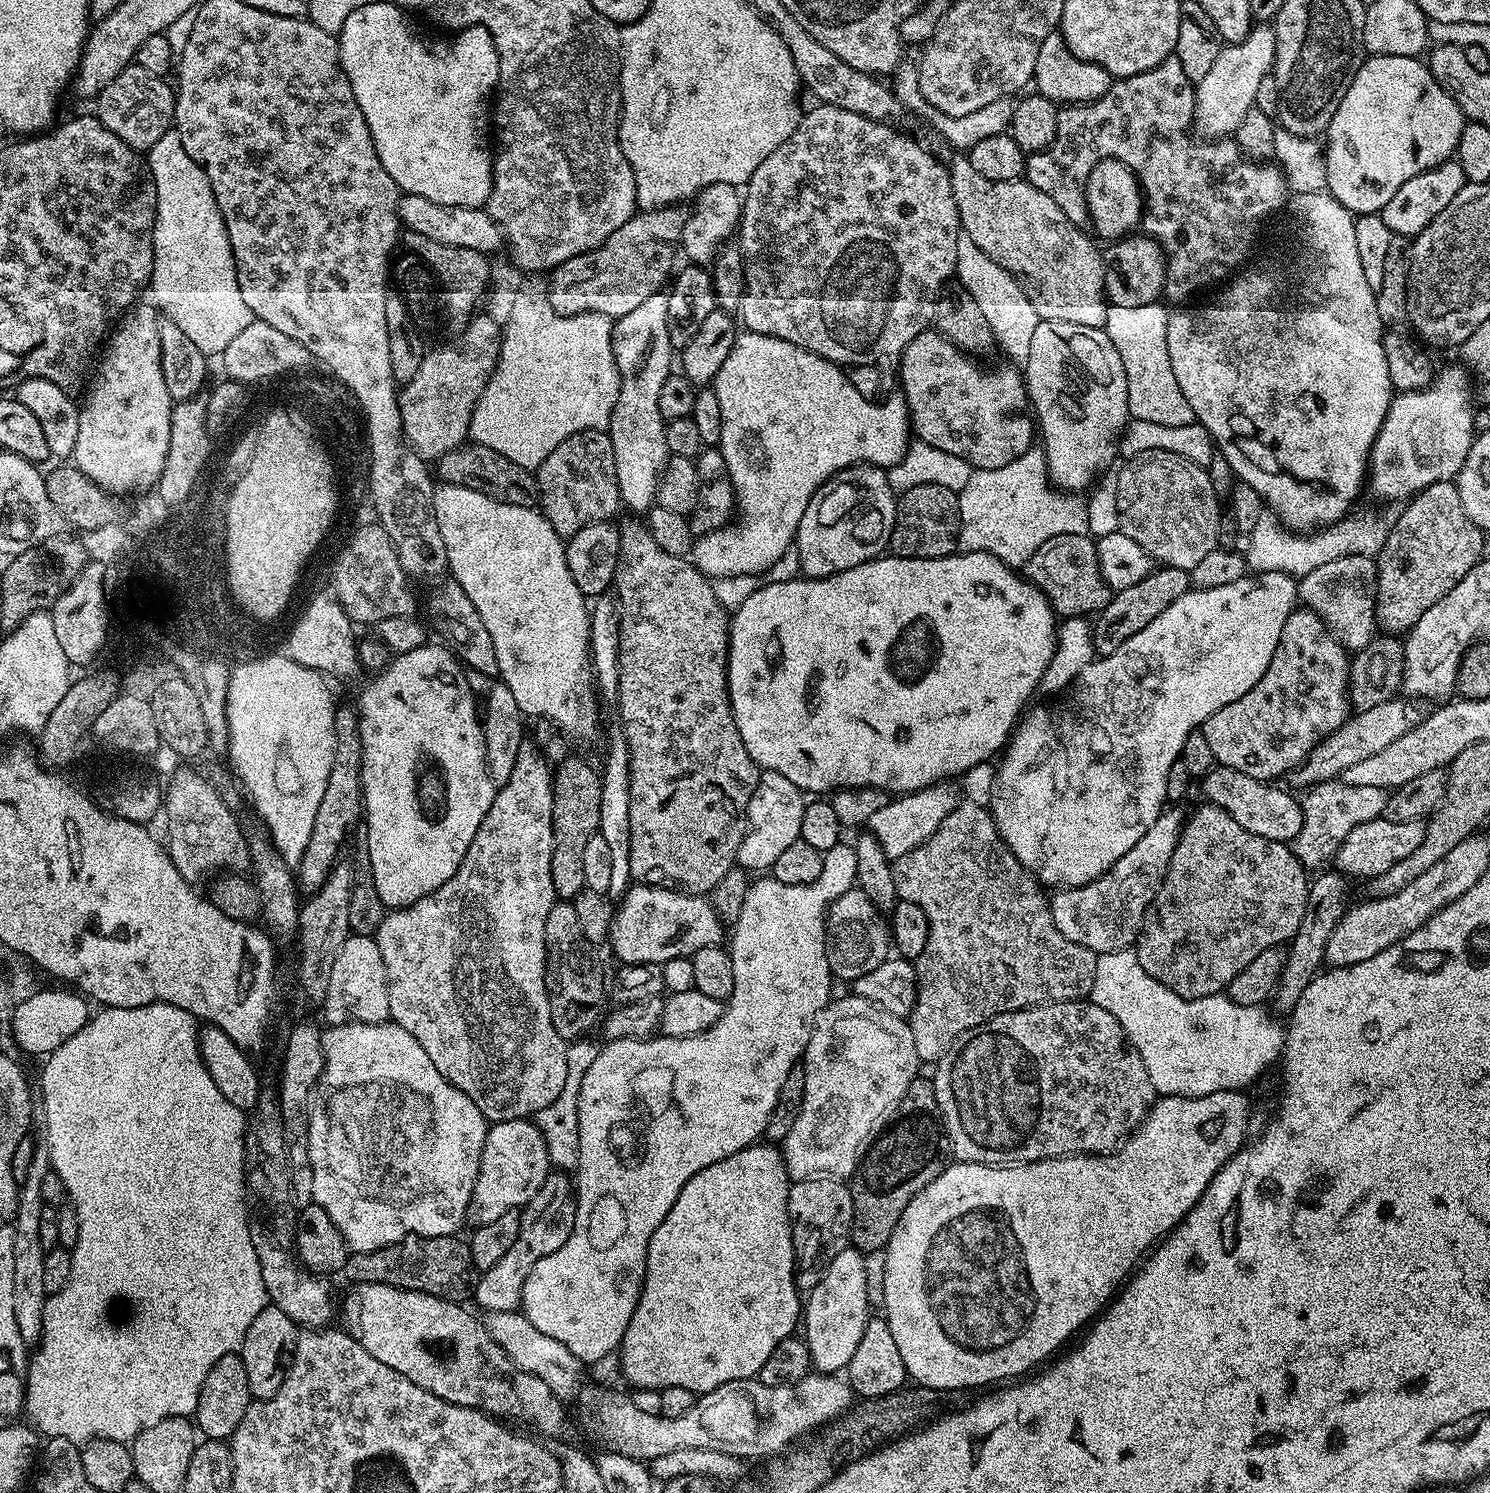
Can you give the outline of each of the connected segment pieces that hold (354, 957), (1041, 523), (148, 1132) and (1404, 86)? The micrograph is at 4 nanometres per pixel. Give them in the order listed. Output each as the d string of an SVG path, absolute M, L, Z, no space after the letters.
M351 934L335 955L331 967L330 984L322 1003L325 1025L346 1024L382 1024L389 1019L390 998L388 997L388 979L386 962L382 962L382 950L378 950L371 935Z
M1033 446L1026 454L1020 455L1014 462L998 470L975 469L966 486L959 492L961 529L958 548L963 552L986 552L998 557L1011 567L1022 566L1030 555L1042 546L1043 542L1058 534L1089 533L1089 512L1087 499L1079 493L1065 493L1057 490L1048 477L1048 464L1043 449Z
M151 1004L141 1008L110 1008L105 1007L100 1013L93 1015L74 1038L66 1038L58 1050L54 1050L43 1061L44 1073L40 1076L40 1088L44 1094L44 1124L48 1127L48 1159L51 1171L58 1174L64 1183L64 1191L70 1197L71 1203L76 1206L78 1214L78 1242L71 1249L72 1265L70 1266L70 1282L61 1292L53 1292L49 1295L44 1307L44 1333L39 1344L35 1345L36 1360L40 1363L40 1404L36 1400L29 1399L26 1404L26 1416L37 1420L39 1431L45 1437L57 1436L74 1442L77 1446L83 1446L97 1440L119 1440L131 1442L136 1439L143 1428L154 1426L171 1416L191 1417L198 1406L198 1394L202 1390L202 1382L206 1382L206 1374L210 1374L210 1368L218 1358L226 1354L236 1352L240 1343L246 1338L246 1330L250 1330L250 1322L262 1314L262 1310L269 1307L268 1291L264 1289L262 1282L262 1266L258 1262L258 1254L254 1251L254 1242L250 1242L250 1226L248 1225L248 1203L244 1201L244 1125L246 1123L245 1109L234 1106L234 1102L226 1102L222 1090L214 1084L214 1078L210 1076L210 1070L206 1070L204 1059L200 1057L200 1034L198 1031L197 1017L190 1015L186 1010L169 1004Z
M1368 56L1358 74L1354 74L1350 90L1346 90L1342 102L1338 102L1334 118L1330 118L1324 158L1327 191L1332 193L1335 200L1342 202L1350 213L1379 213L1386 202L1398 194L1399 188L1410 182L1410 178L1456 156L1465 123L1462 110L1454 98L1450 98L1450 94L1438 86L1427 63L1415 56Z

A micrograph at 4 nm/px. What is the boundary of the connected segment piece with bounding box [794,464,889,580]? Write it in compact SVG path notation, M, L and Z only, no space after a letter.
M855 464L852 468L843 468L838 475L827 480L810 498L806 506L806 514L802 514L802 522L798 522L798 530L794 547L800 556L800 570L805 577L821 580L827 576L838 574L842 570L850 570L867 560L875 560L889 547L884 536L856 536L856 500L864 500L864 492L868 492L868 504L872 504L872 469L873 464Z

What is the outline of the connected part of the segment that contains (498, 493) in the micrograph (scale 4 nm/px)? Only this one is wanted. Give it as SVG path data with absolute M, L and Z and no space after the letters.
M475 442L450 450L438 461L440 467L439 479L446 484L466 486L470 490L478 490L478 494L486 494L498 502L506 502L510 506L526 506L536 508L540 499L540 491L536 485L536 477L531 471Z

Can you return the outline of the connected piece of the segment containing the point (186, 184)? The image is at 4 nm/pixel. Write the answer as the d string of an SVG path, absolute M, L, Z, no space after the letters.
M175 130L164 132L162 138L158 138L158 142L154 142L154 146L148 149L146 159L148 168L152 171L154 186L156 187L156 221L154 222L154 234L152 235L152 241L154 242L154 270L152 271L150 281L150 293L152 292L153 298L151 297L151 299L154 301L155 307L170 322L174 322L174 326L180 327L182 334L186 334L186 338L190 338L190 342L194 342L194 346L198 346L198 350L202 350L205 354L213 354L212 352L222 354L226 350L226 346L230 346L230 341L241 330L246 330L246 326L252 324L254 317L250 306L246 306L245 300L242 299L242 290L238 290L238 274L234 266L234 254L230 250L230 238L226 234L226 222L218 210L218 202L214 198L214 190L210 186L210 182L203 170L189 158L186 150L182 150L182 142Z

